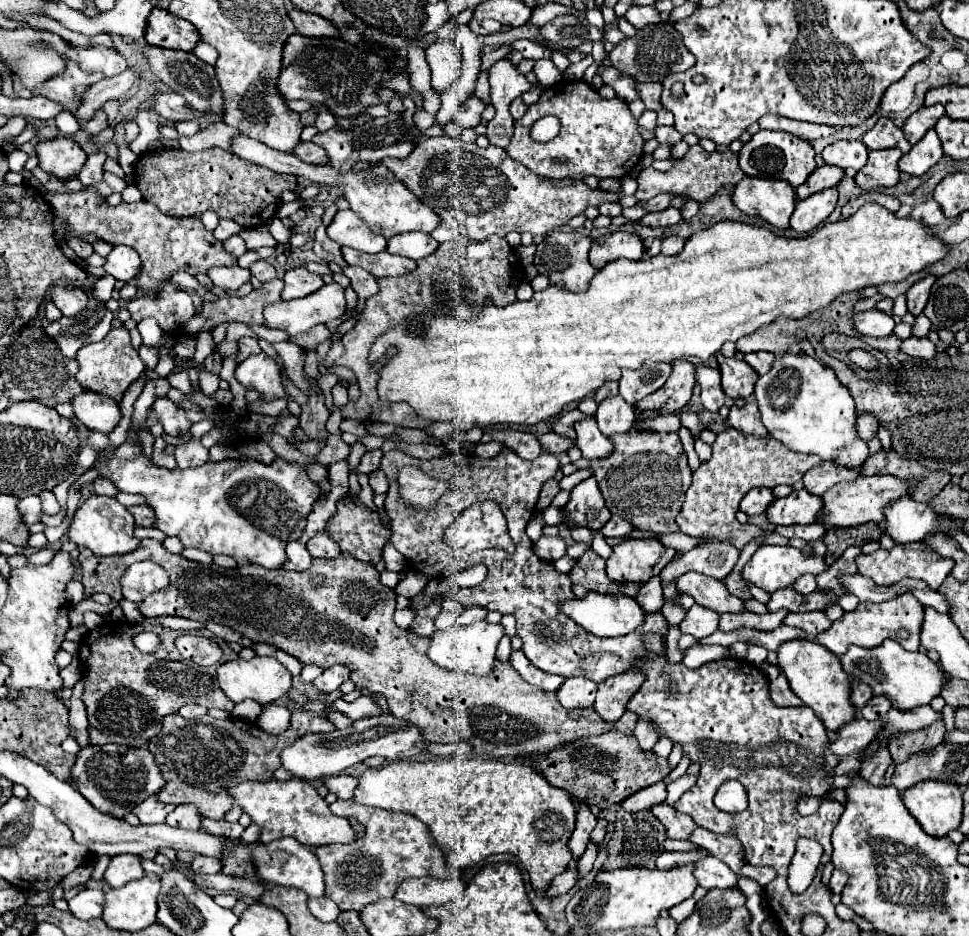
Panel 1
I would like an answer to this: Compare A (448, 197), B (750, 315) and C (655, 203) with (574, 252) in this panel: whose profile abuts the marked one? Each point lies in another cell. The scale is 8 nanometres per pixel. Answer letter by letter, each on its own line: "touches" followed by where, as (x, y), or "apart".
A: touches (554, 230)
B: touches (572, 290)
C: apart

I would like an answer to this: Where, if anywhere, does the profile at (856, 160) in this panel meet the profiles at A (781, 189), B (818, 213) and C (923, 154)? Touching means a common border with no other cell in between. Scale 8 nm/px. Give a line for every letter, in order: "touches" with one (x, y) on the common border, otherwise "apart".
A: apart
B: apart
C: apart

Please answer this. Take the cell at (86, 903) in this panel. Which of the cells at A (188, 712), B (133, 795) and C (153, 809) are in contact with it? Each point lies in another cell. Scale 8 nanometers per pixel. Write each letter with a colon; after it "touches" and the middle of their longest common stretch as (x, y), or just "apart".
A: apart
B: apart
C: apart

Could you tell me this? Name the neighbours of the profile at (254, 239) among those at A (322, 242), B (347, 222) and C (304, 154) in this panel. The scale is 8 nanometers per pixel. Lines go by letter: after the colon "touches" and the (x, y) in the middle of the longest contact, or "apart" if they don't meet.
A: apart
B: apart
C: apart

